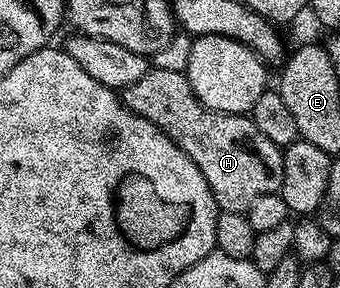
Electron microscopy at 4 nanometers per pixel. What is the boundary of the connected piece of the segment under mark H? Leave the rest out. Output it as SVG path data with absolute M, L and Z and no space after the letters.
M157 68L147 69L146 74L140 76L140 80L136 80L136 84L128 84L128 88L121 90L120 97L132 113L144 116L144 120L156 124L156 128L168 135L190 157L192 164L200 168L200 176L208 180L208 188L219 211L231 210L240 214L249 208L252 200L281 191L284 174L283 147L272 144L272 140L262 135L260 128L256 128L254 121L247 115L225 114L219 110L208 109L192 92L185 73Z

